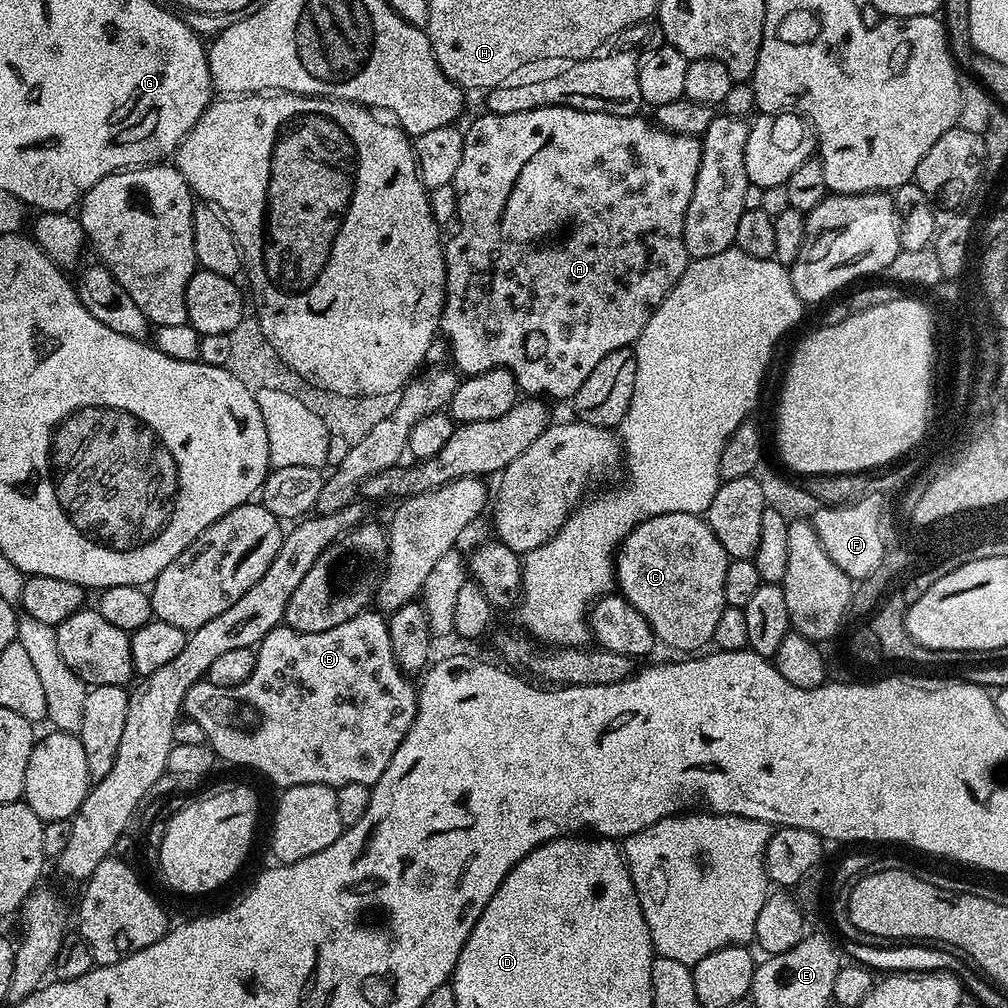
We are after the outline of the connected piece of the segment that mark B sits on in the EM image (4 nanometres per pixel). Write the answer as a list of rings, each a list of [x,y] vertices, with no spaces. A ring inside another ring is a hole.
[[[372,611],[360,612],[350,622],[342,622],[342,626],[334,626],[334,630],[299,632],[287,626],[274,629],[260,641],[256,652],[256,665],[250,678],[246,678],[246,682],[242,682],[237,688],[223,688],[214,686],[207,678],[200,679],[186,692],[182,705],[183,715],[189,720],[198,722],[198,726],[202,726],[207,743],[211,745],[221,761],[229,760],[230,763],[241,764],[244,768],[253,768],[254,771],[269,776],[274,783],[280,784],[281,789],[292,788],[295,784],[329,784],[334,789],[350,782],[362,782],[369,786],[376,784],[378,778],[382,778],[382,770],[390,766],[390,758],[394,758],[394,750],[398,750],[402,738],[406,738],[414,722],[418,688],[415,683],[411,684],[408,681],[411,679],[395,660],[387,619],[379,611],[376,611],[377,613]]]

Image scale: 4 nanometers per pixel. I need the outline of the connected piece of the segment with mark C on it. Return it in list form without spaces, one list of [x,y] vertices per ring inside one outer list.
[[[661,510],[657,516],[643,522],[630,533],[619,546],[614,557],[614,580],[618,585],[619,595],[625,596],[650,622],[657,641],[668,648],[677,648],[680,654],[696,654],[703,644],[712,644],[714,626],[718,626],[718,618],[722,618],[724,603],[724,587],[726,586],[726,566],[729,562],[726,550],[718,538],[714,538],[714,530],[710,530],[707,519],[700,514],[670,514]]]

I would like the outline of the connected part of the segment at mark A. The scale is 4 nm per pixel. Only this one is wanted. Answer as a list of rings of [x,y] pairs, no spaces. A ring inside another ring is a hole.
[[[546,106],[546,107],[545,107],[545,108],[539,108],[539,109],[538,109],[538,110],[526,110],[526,111],[525,111],[525,112],[519,112],[519,113],[518,113],[518,114],[494,114],[494,113],[493,113],[493,112],[488,112],[488,113],[487,113],[487,114],[483,114],[483,115],[484,115],[484,116],[480,116],[480,117],[478,117],[478,118],[477,118],[477,120],[476,120],[476,121],[474,121],[474,122],[473,122],[473,124],[472,124],[472,125],[470,125],[470,126],[469,126],[469,128],[466,128],[466,131],[465,131],[465,132],[464,132],[464,145],[463,145],[463,146],[462,146],[462,162],[458,162],[458,174],[457,174],[457,175],[456,175],[456,178],[455,178],[455,181],[454,181],[454,185],[455,185],[455,188],[456,188],[456,194],[457,194],[457,212],[456,212],[456,220],[457,220],[457,221],[458,221],[458,225],[459,225],[459,224],[460,224],[460,229],[458,229],[458,230],[457,230],[457,232],[456,232],[456,233],[454,233],[454,234],[453,234],[453,236],[452,236],[452,237],[450,237],[450,238],[449,238],[449,237],[447,237],[447,240],[446,240],[446,243],[445,243],[445,245],[444,245],[444,265],[445,265],[445,266],[446,266],[446,286],[445,286],[445,287],[444,287],[444,312],[443,312],[443,313],[442,313],[442,315],[440,315],[440,332],[441,332],[441,333],[442,333],[442,336],[443,336],[443,338],[444,338],[444,339],[446,339],[446,340],[447,340],[447,341],[448,341],[448,344],[449,344],[449,350],[450,350],[450,352],[451,352],[451,363],[452,363],[452,364],[453,364],[453,365],[454,365],[454,368],[455,368],[455,370],[456,370],[456,372],[458,372],[458,373],[460,373],[460,374],[463,374],[463,375],[464,375],[464,376],[465,376],[465,377],[470,377],[470,376],[477,376],[477,375],[478,375],[478,374],[482,374],[482,373],[483,373],[483,372],[489,372],[489,371],[490,371],[490,370],[494,370],[494,369],[495,369],[495,368],[504,368],[504,369],[506,369],[506,371],[508,371],[508,372],[511,372],[511,373],[512,373],[512,377],[513,377],[513,378],[515,378],[515,379],[516,379],[516,386],[517,386],[517,389],[519,389],[519,391],[520,391],[520,392],[521,392],[521,393],[524,393],[524,394],[527,394],[527,395],[528,395],[528,396],[529,396],[529,397],[532,397],[532,398],[549,398],[549,397],[548,397],[548,396],[553,396],[553,398],[554,398],[554,399],[556,399],[556,400],[568,400],[568,401],[571,401],[571,400],[572,400],[572,399],[573,399],[573,397],[575,397],[575,395],[576,395],[576,391],[578,391],[578,390],[579,390],[579,388],[580,388],[580,387],[581,387],[581,386],[582,386],[582,382],[586,382],[586,378],[590,378],[590,370],[594,370],[594,366],[598,366],[598,362],[602,362],[602,358],[606,358],[606,354],[610,354],[610,353],[611,353],[611,352],[613,352],[613,351],[614,351],[614,350],[618,350],[618,349],[619,349],[619,348],[632,348],[632,347],[633,347],[633,345],[635,345],[635,342],[636,342],[636,340],[637,340],[637,339],[638,339],[638,337],[639,337],[639,336],[640,336],[640,335],[641,335],[641,334],[642,334],[642,330],[643,330],[643,329],[644,329],[644,327],[645,327],[645,326],[646,326],[646,322],[650,322],[650,318],[651,318],[651,317],[652,317],[652,311],[653,311],[653,310],[654,310],[654,309],[655,309],[655,308],[656,308],[656,307],[658,307],[658,306],[659,306],[659,305],[660,305],[660,304],[661,304],[661,302],[662,302],[662,301],[664,301],[664,299],[666,299],[666,297],[668,297],[668,295],[669,295],[669,294],[670,294],[670,290],[671,290],[671,289],[672,289],[672,287],[673,287],[673,286],[675,286],[675,285],[676,285],[676,283],[677,283],[677,282],[678,282],[678,278],[682,278],[682,274],[683,274],[683,273],[684,273],[684,271],[685,271],[685,270],[686,270],[686,269],[687,269],[687,268],[688,268],[688,265],[689,265],[689,263],[690,263],[690,257],[689,257],[689,254],[688,254],[688,251],[687,251],[687,250],[686,250],[686,246],[685,246],[685,245],[684,245],[684,215],[685,215],[685,214],[686,214],[686,206],[690,206],[690,194],[694,194],[694,182],[695,182],[695,181],[696,181],[696,179],[697,179],[697,178],[698,178],[698,166],[699,166],[699,165],[700,165],[700,140],[699,140],[699,139],[697,139],[697,137],[694,137],[694,136],[683,136],[683,135],[682,135],[682,134],[674,134],[674,133],[673,133],[673,132],[667,132],[667,131],[666,131],[666,130],[662,130],[662,129],[661,129],[661,128],[657,128],[657,127],[656,127],[656,125],[655,125],[655,123],[653,123],[653,121],[652,121],[652,120],[651,120],[651,119],[648,119],[648,120],[643,120],[643,118],[642,118],[642,117],[643,117],[643,115],[640,115],[640,114],[637,114],[637,115],[635,115],[635,116],[619,116],[619,115],[618,115],[618,114],[606,114],[606,113],[605,113],[605,112],[587,112],[587,111],[586,111],[586,110],[574,110],[574,109],[573,109],[573,108],[563,108],[563,107],[562,107],[562,106]]]

